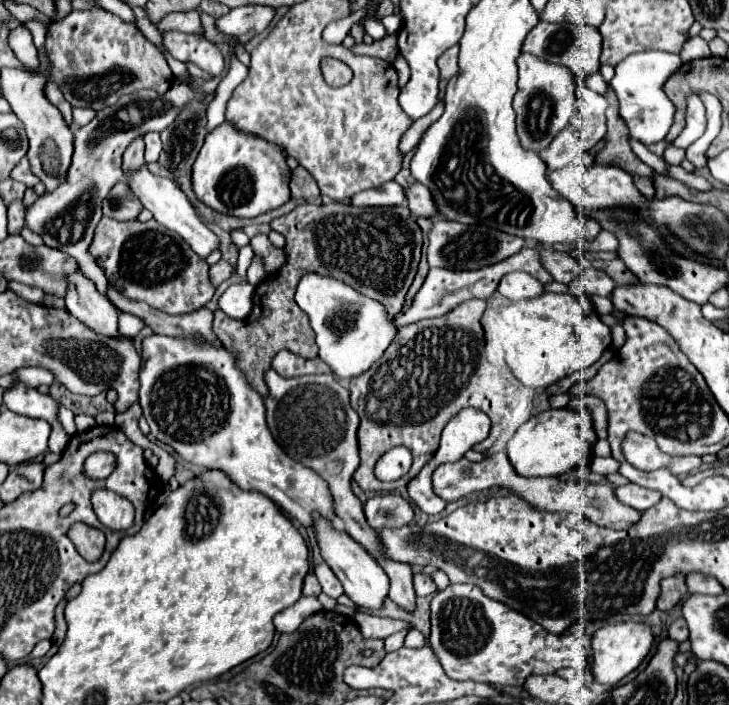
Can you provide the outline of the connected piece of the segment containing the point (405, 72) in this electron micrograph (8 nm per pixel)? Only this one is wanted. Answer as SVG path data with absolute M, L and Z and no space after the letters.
M398 54L398 58L394 60L394 68L396 68L396 72L398 72L398 88L402 88L406 82L408 82L408 78L410 78L410 68L408 68L408 64L406 64L406 60Z

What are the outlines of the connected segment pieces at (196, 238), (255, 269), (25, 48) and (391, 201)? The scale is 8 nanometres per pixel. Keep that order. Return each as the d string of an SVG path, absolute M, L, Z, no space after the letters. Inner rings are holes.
M142 166L138 172L134 172L132 178L128 178L128 186L138 196L142 206L154 214L154 220L160 222L168 230L178 232L200 258L208 258L212 252L220 250L220 238L198 218L196 210L192 208L188 198L184 196L184 192L176 186L176 182L172 178L154 176Z
M254 254L254 256L252 256L252 262L250 262L250 266L248 266L248 282L250 282L252 286L256 286L256 284L260 284L260 280L264 280L264 278L266 278L264 260L262 260L262 256Z
M20 25L11 31L8 43L16 54L16 57L29 68L37 70L40 65L36 47L34 46L32 35L29 30Z
M396 180L386 182L378 188L370 188L352 196L354 206L404 206L404 186Z

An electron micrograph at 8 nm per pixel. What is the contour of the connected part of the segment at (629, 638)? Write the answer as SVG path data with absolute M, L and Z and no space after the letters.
M620 620L611 624L606 622L600 630L594 632L590 646L592 646L592 674L598 684L604 686L616 686L626 674L630 674L634 668L640 666L640 662L646 658L652 646L652 632L650 626L640 622Z

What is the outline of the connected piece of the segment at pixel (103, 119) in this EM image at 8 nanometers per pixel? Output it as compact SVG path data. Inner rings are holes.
M172 84L170 90L162 96L152 90L140 90L122 96L114 106L100 110L90 124L74 130L74 156L72 156L72 166L68 170L68 180L62 186L58 186L54 192L40 196L26 210L26 226L34 232L42 232L46 246L60 248L62 252L76 258L84 276L88 276L88 280L92 280L104 296L106 296L108 280L102 268L88 254L88 246L92 242L94 228L102 218L102 210L100 210L102 200L116 182L124 180L120 168L122 154L136 136L144 136L146 132L152 130L162 132L164 128L174 124L174 120L180 116L180 108L192 102L192 96L194 90L188 88L186 84Z

